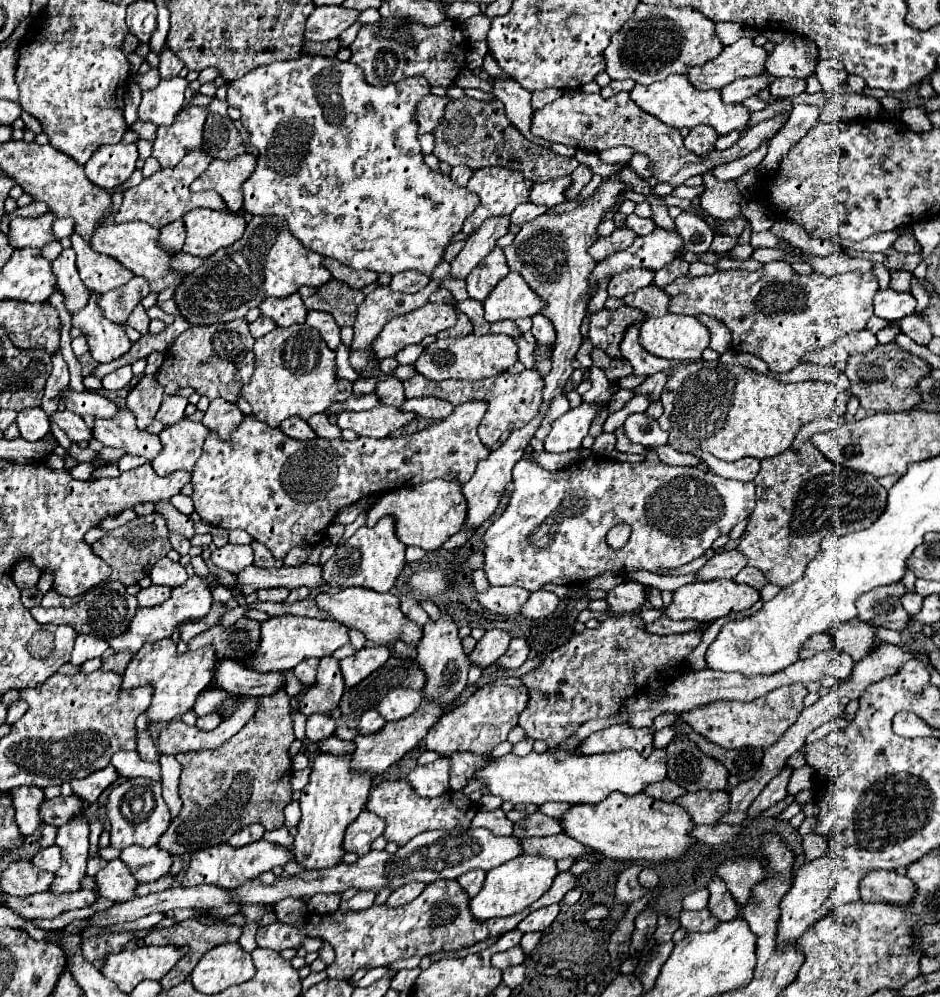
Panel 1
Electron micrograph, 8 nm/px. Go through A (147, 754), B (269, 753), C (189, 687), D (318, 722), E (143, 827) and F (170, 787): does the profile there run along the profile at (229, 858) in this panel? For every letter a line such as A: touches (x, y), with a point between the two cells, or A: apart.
A: apart
B: touches (209, 847)
C: apart
D: apart
E: apart
F: apart

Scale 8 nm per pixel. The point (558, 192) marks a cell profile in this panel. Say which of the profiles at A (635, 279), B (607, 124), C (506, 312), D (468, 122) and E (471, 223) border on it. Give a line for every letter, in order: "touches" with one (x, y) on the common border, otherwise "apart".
A: apart
B: apart
C: apart
D: touches (551, 179)
E: touches (528, 192)

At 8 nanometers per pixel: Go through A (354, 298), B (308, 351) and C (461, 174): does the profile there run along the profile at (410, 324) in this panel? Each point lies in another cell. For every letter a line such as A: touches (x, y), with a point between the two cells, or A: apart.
A: apart
B: apart
C: apart

